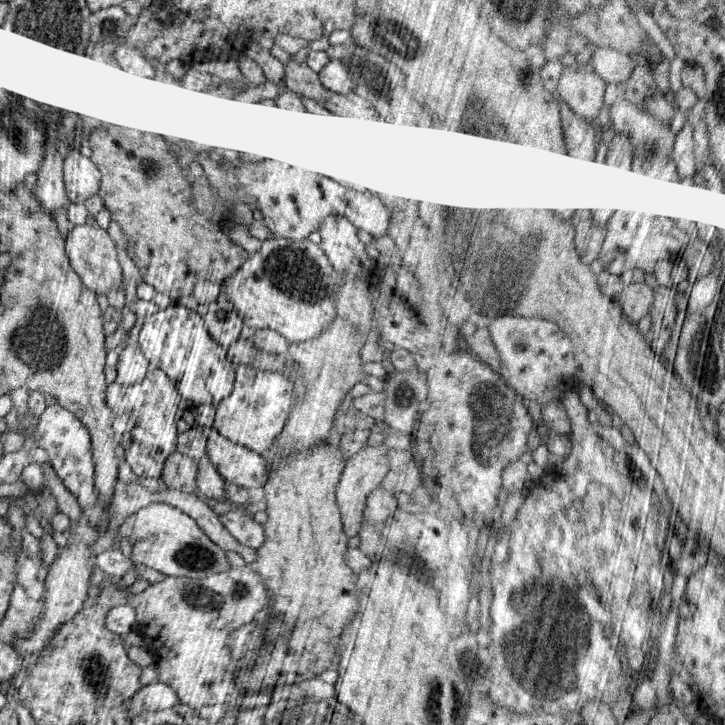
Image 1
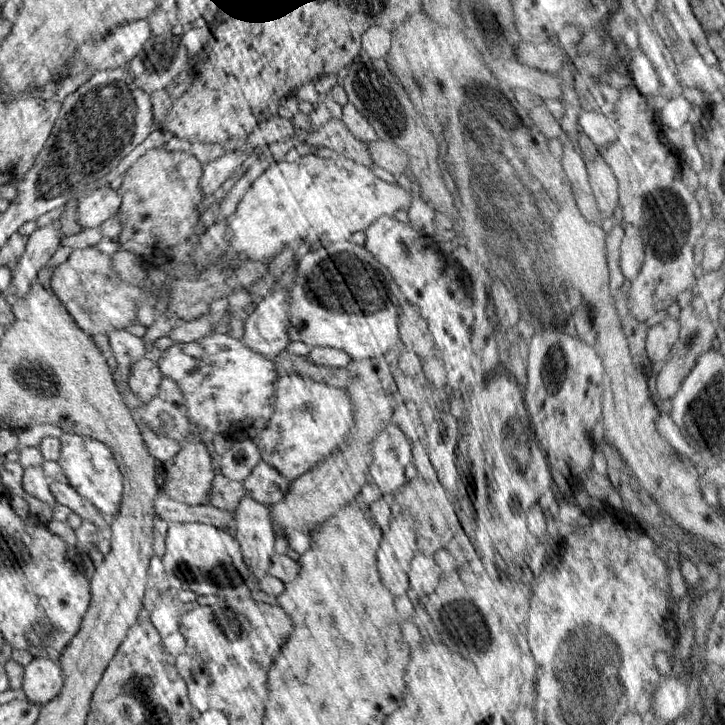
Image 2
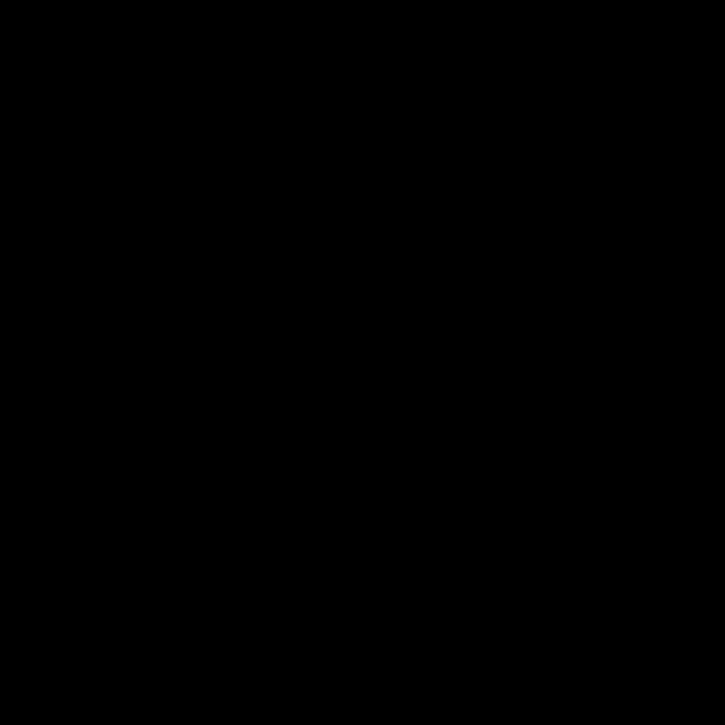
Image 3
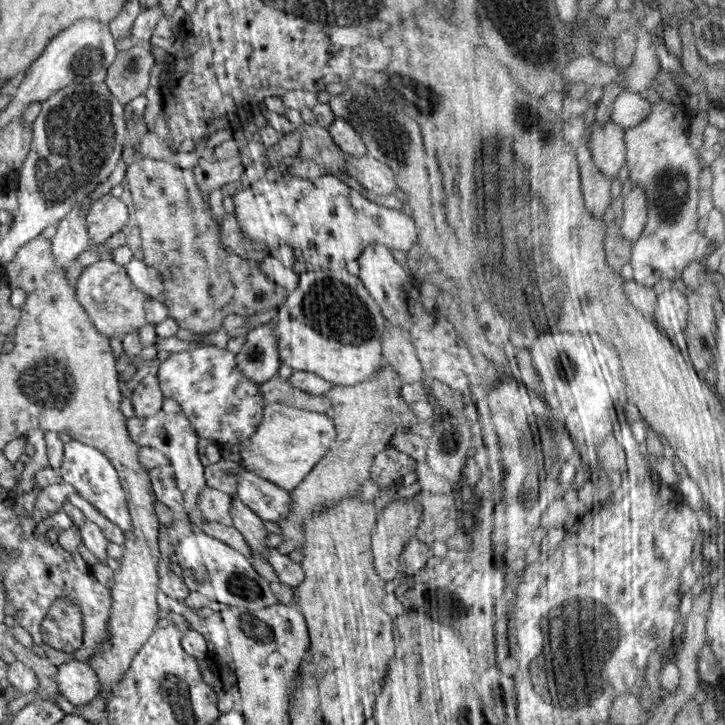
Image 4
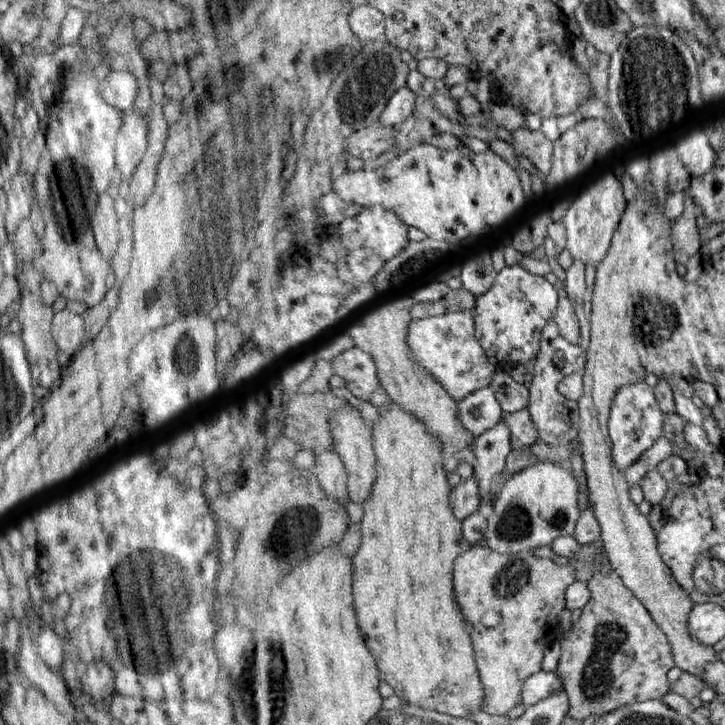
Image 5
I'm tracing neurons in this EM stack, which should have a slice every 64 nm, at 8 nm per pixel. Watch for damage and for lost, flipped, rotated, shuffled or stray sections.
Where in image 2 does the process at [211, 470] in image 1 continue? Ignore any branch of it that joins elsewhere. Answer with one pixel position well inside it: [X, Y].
[255, 534]

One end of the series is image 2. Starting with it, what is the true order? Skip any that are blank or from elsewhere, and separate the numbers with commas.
2, 5, 4, 1

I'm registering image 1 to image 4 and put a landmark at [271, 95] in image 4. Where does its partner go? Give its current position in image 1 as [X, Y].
[269, 38]

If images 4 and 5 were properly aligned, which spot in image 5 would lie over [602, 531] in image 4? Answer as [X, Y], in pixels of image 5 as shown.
[125, 474]

